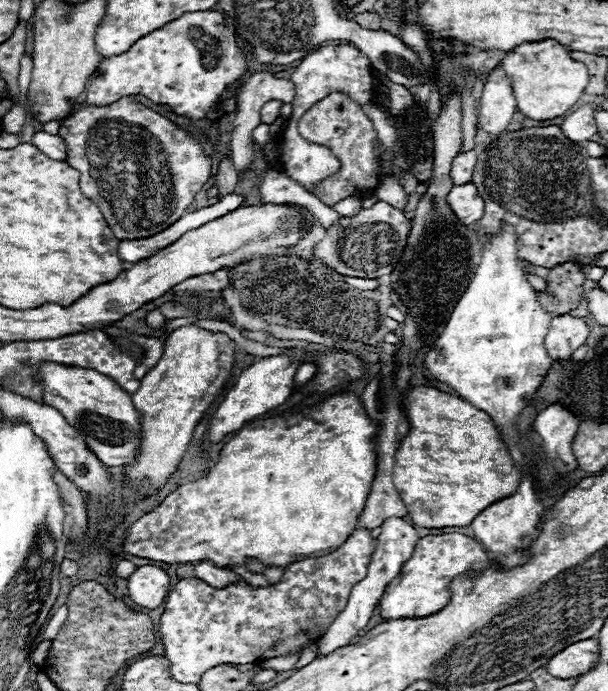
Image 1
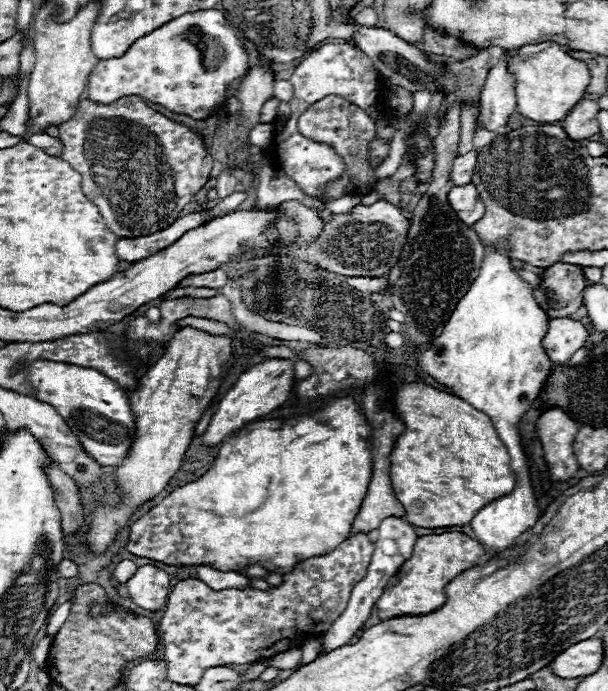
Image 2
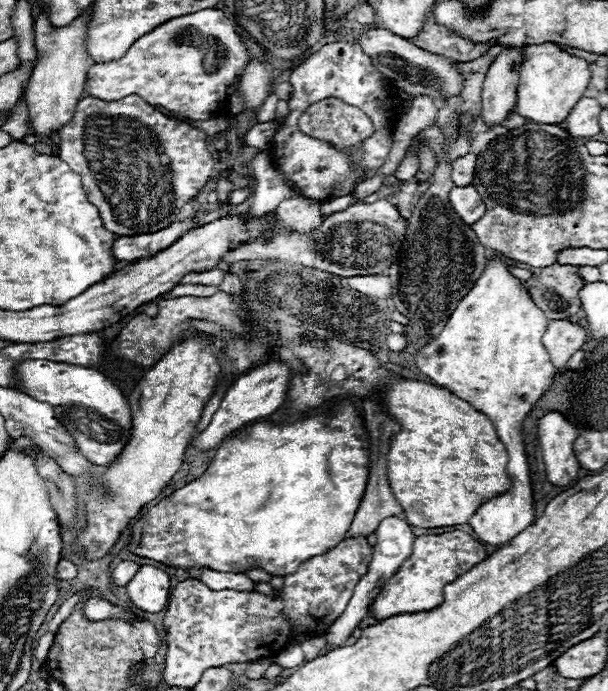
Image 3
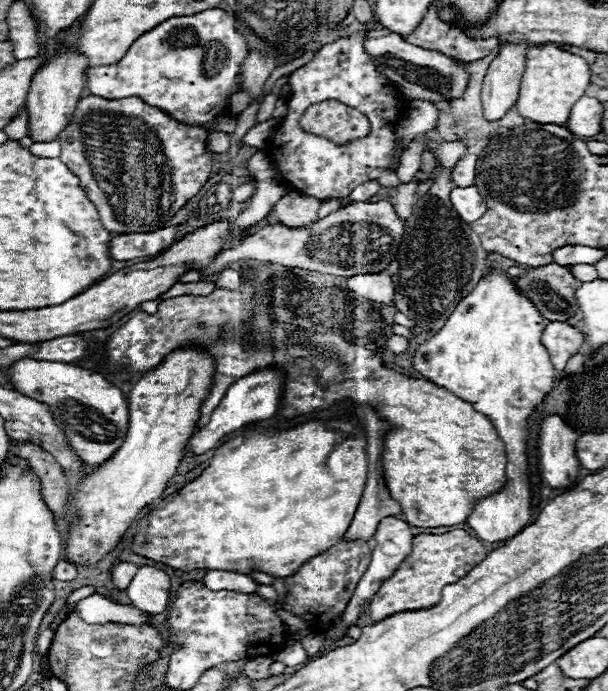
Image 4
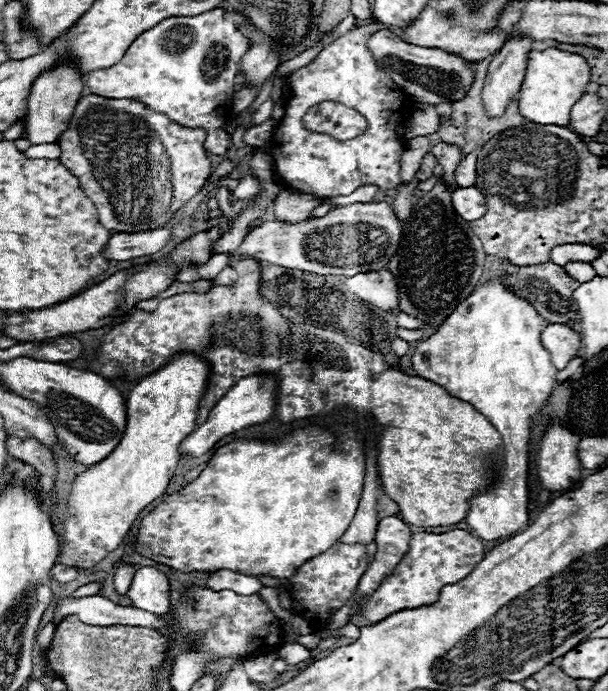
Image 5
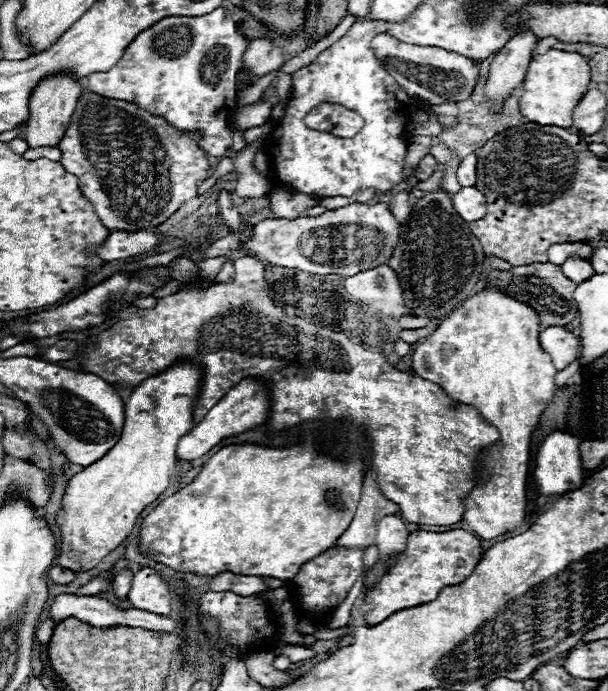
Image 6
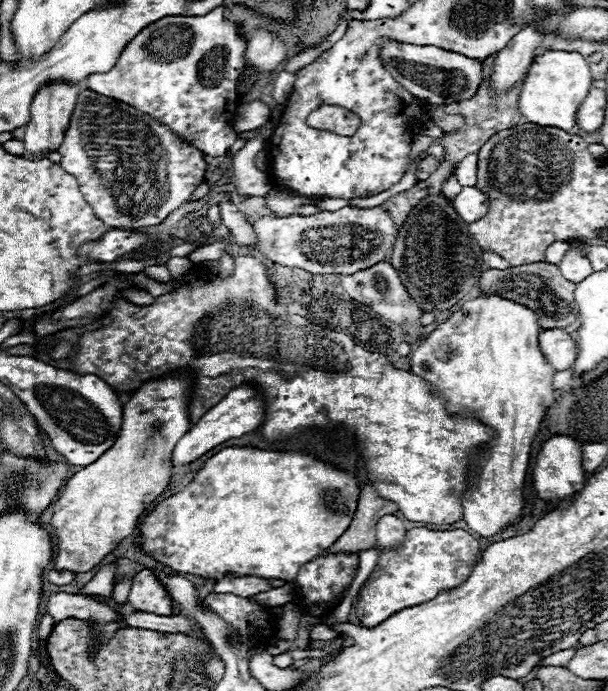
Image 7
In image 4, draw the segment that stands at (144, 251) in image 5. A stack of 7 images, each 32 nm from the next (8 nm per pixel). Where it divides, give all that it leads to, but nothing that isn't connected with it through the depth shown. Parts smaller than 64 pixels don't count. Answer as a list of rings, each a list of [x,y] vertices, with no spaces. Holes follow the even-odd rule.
[[[178,226],[162,228],[148,234],[120,234],[112,238],[110,244],[110,258],[114,260],[134,260],[134,258],[150,258],[162,252],[166,246],[172,244]]]

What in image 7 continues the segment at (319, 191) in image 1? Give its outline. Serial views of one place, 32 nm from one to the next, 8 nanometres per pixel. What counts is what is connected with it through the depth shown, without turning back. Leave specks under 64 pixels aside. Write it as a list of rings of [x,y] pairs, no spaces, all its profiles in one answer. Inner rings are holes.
[[[320,106],[308,114],[306,124],[316,130],[328,130],[340,136],[354,136],[362,120],[342,106]]]

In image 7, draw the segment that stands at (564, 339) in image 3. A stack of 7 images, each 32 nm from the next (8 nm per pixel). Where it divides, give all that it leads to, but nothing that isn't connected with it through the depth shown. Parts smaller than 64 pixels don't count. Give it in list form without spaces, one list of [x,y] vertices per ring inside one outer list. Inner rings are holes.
[[[562,328],[542,330],[538,342],[540,342],[540,350],[546,354],[546,358],[556,370],[570,368],[578,356],[576,340]]]

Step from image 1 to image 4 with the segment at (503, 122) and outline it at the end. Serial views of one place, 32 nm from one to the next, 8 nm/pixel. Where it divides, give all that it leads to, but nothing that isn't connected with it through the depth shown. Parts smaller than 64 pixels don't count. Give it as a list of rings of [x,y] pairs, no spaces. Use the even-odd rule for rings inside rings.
[[[528,42],[504,44],[492,60],[482,88],[482,108],[486,120],[504,118],[504,114],[516,104],[528,48]]]

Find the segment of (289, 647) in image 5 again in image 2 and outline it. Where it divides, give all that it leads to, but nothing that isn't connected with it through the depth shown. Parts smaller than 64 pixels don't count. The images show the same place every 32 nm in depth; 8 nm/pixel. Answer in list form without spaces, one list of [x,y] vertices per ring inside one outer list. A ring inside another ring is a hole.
[[[294,648],[294,650],[286,652],[286,654],[278,654],[278,656],[270,658],[270,660],[268,660],[268,666],[274,666],[274,668],[278,668],[278,670],[290,670],[290,668],[296,668],[300,660],[302,660],[300,648]]]

